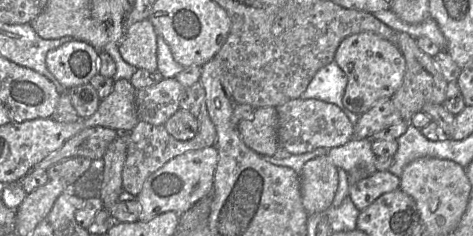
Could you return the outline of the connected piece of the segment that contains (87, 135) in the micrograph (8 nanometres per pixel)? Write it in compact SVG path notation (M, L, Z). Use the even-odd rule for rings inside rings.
M96 126L84 129L67 140L33 169L46 171L52 165L73 157L86 157L93 161L100 161L118 134L116 130L108 127Z

